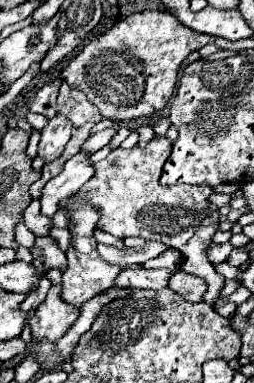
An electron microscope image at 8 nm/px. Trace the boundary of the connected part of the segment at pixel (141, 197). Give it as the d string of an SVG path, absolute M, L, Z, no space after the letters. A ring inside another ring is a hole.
M155 137L147 147L133 149L113 149L103 161L95 163L97 173L87 185L77 193L89 199L93 207L101 211L99 227L119 239L135 235L147 241L161 241L183 251L185 257L181 269L195 277L201 277L207 283L205 301L215 307L225 285L225 277L219 275L213 265L207 261L205 249L211 245L213 233L219 229L219 213L215 205L207 199L215 191L211 185L171 185L165 187L159 183L167 155L171 153L171 141L167 137ZM147 207L147 209L135 209ZM149 207L171 207L171 209L149 209Z

